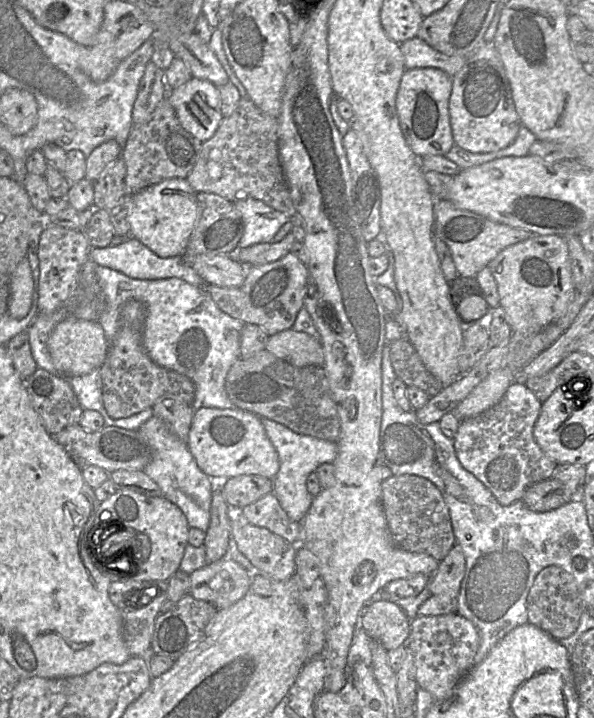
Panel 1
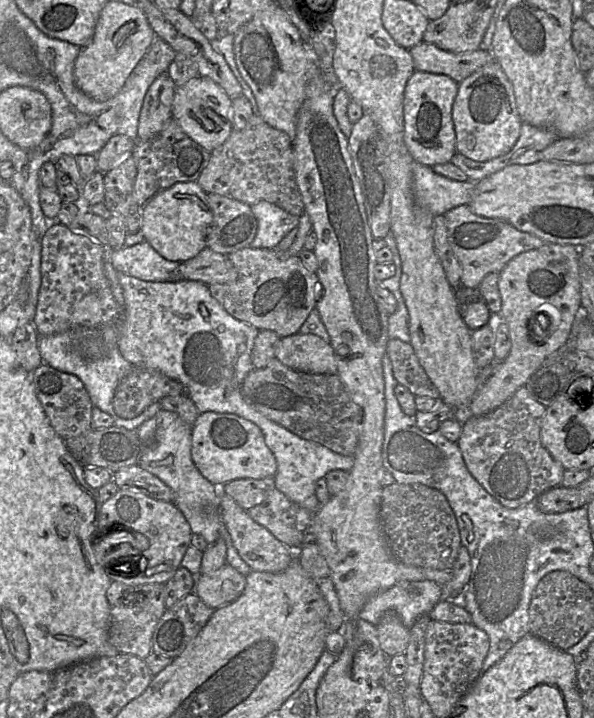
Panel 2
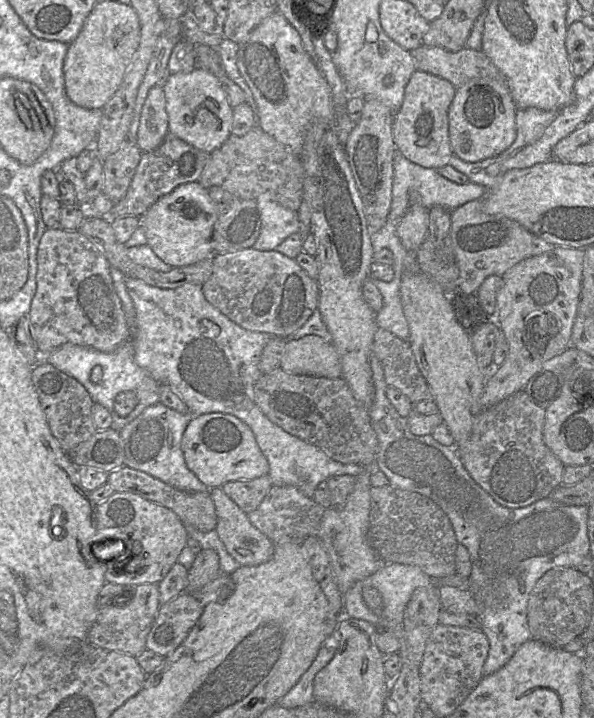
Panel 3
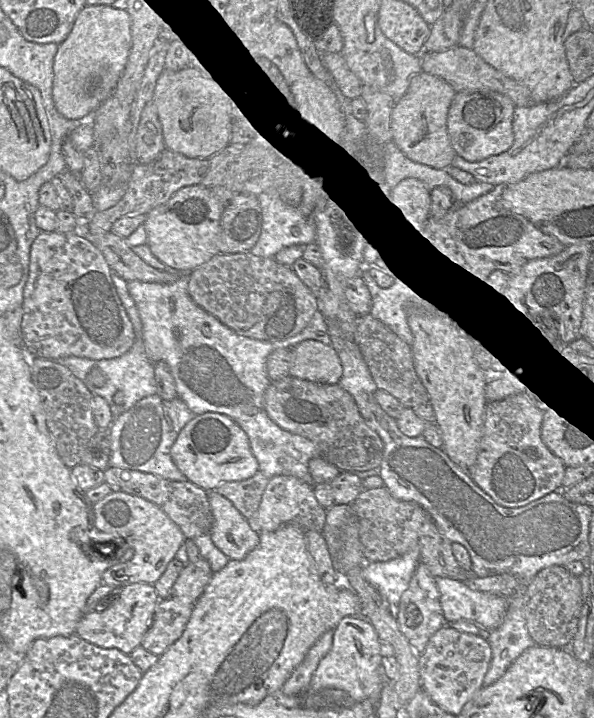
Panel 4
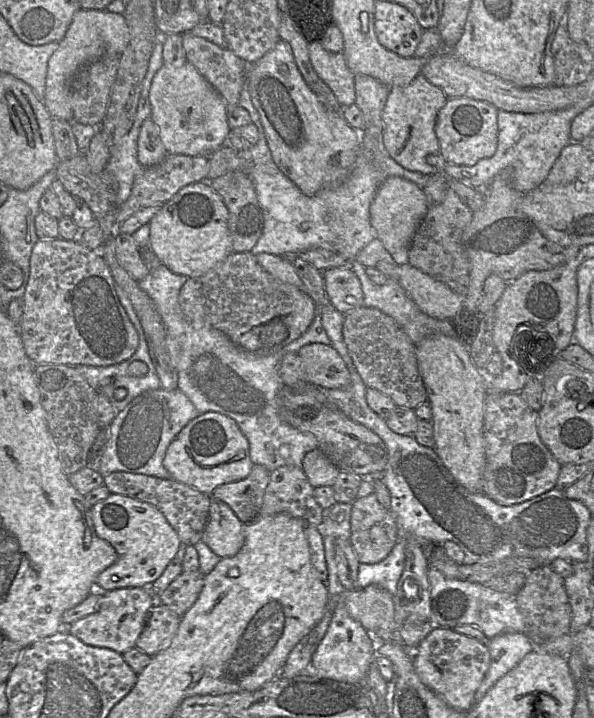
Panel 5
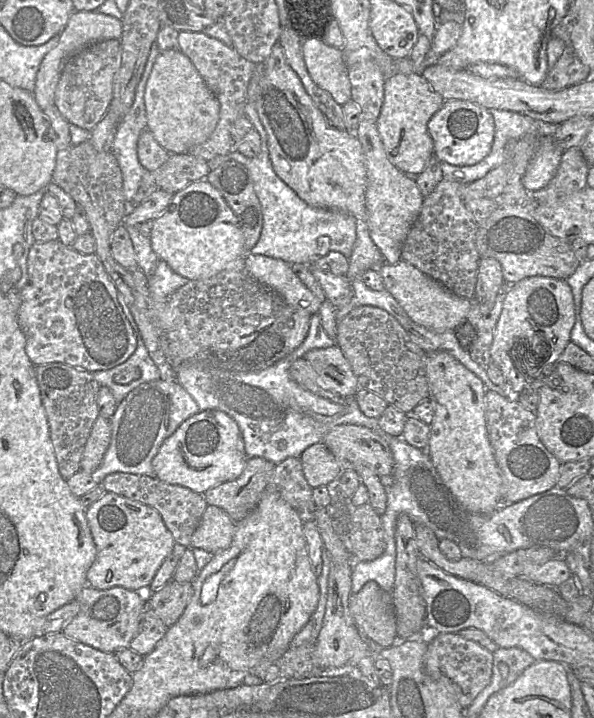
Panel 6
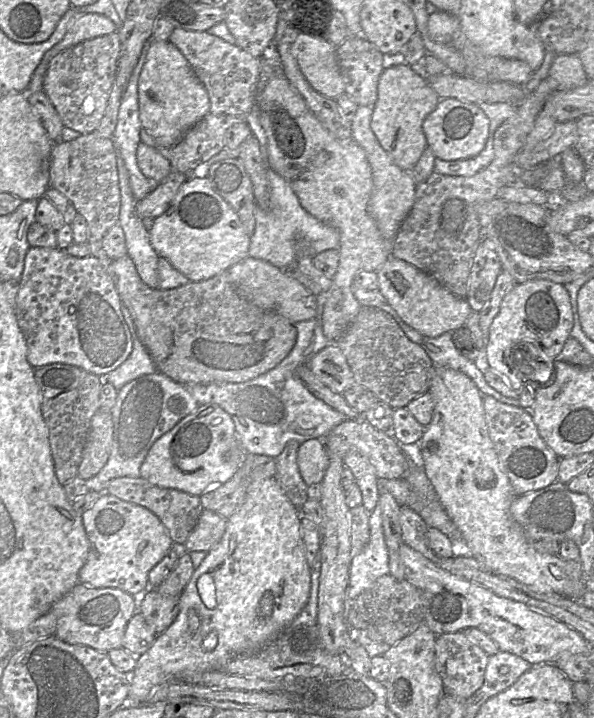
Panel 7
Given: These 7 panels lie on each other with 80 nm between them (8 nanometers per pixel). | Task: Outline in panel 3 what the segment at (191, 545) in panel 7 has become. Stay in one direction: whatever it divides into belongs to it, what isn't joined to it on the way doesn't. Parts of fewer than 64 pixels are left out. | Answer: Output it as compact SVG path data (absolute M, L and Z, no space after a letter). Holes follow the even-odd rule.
M221 487L210 489L209 494L214 502L217 515L215 530L226 551L240 566L257 566L269 561L274 554L275 544L253 526L248 515L222 491Z

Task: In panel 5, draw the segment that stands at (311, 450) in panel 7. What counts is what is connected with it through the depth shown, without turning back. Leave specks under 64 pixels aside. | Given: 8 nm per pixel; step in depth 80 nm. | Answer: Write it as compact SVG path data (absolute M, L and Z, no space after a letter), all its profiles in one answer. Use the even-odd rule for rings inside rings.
M319 448L309 451L304 456L302 470L314 488L332 486L341 472Z

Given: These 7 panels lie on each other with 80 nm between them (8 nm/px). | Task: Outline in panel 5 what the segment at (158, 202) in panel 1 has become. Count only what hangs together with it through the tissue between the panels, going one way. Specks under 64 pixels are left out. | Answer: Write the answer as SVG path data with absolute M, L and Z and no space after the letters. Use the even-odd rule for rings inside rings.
M207 181L181 188L148 223L149 248L173 273L188 278L203 275L232 252L228 209Z

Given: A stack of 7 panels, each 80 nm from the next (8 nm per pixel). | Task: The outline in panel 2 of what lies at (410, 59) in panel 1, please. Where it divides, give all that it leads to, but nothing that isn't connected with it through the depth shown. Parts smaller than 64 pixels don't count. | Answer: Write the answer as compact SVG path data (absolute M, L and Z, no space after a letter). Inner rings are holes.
M424 41L409 49L416 71L443 74L456 83L493 61L490 50L477 49L452 53Z

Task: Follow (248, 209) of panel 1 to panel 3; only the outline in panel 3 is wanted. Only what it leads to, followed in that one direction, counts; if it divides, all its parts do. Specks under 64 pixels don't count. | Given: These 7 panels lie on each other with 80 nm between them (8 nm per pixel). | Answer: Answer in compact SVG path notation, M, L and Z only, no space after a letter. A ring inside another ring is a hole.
M268 193L259 195L256 205L261 229L253 248L260 251L275 250L287 237L300 231L298 212L283 207Z

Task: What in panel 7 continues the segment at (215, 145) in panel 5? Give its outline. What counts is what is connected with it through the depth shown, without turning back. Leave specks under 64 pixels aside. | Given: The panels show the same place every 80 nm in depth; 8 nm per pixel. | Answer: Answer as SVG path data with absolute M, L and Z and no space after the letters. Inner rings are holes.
M152 41L138 80L142 128L163 147L179 143L210 110L208 92L182 53L169 41Z

